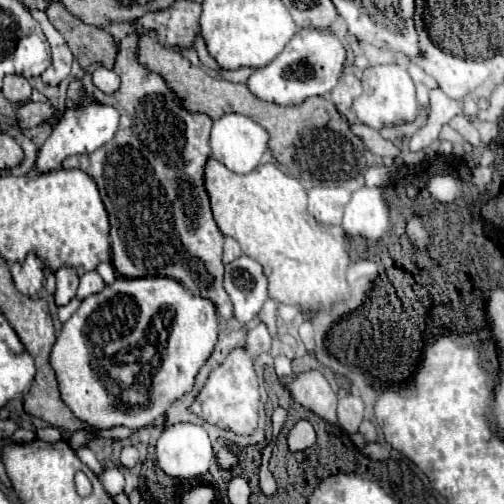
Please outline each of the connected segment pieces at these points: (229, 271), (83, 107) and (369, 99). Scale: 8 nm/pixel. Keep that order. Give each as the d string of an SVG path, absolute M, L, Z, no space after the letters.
M241 256L225 266L225 290L231 296L235 318L243 326L259 316L265 300L269 298L265 272L261 264L249 256Z
M73 80L67 90L65 110L59 114L59 122L55 124L53 132L49 134L49 138L45 140L45 144L39 150L37 170L51 172L51 170L57 170L67 156L95 152L97 148L101 148L107 140L111 140L115 136L117 126L119 126L119 112L115 108L111 108L109 104L101 104L91 94L87 94L83 90L81 80Z
M383 64L383 66L367 68L363 72L361 84L363 84L363 94L359 98L355 98L355 104L353 104L353 112L361 124L379 130L389 124L411 122L417 116L419 104L415 98L415 84L411 80L411 76L407 74L407 70L403 70L401 66Z

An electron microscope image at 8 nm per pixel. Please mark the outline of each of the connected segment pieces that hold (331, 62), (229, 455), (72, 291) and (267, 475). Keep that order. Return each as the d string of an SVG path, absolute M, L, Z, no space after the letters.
M303 28L297 32L283 52L267 64L267 68L255 68L247 80L247 86L259 100L275 104L301 104L309 96L325 96L337 84L345 66L345 50L331 32Z
M221 446L219 448L219 452L217 452L217 462L219 462L219 466L223 468L223 470L231 470L231 468L235 468L237 466L237 454L233 452L233 448L231 446Z
M61 266L59 270L55 270L55 278L57 278L55 302L57 302L59 306L63 306L63 304L67 304L67 302L77 294L79 274L77 274L75 268L71 268L71 266Z
M261 464L259 471L259 486L262 492L267 496L277 491L276 481L272 472L269 470L269 464Z

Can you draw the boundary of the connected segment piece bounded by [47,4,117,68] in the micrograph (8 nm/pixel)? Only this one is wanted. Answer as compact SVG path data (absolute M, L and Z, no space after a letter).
M51 4L47 8L47 16L57 32L67 40L73 56L83 68L93 62L101 62L105 68L113 68L117 44L103 28L83 24L79 18L71 16L61 4Z

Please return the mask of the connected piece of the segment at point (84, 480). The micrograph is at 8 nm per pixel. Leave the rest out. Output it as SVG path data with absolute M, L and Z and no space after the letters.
M83 472L75 474L75 486L77 486L77 494L79 496L89 496L91 494L91 482Z

